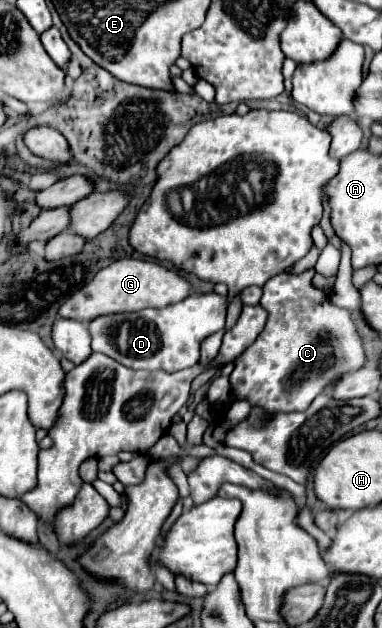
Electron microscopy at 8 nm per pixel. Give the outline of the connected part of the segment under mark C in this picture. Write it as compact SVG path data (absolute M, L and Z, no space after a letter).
M282 271L270 277L262 287L260 305L268 309L268 323L258 339L234 361L234 371L230 375L230 385L236 391L238 399L246 397L250 405L260 405L268 413L274 411L302 411L308 409L310 401L322 393L322 389L336 377L356 371L364 365L362 341L352 323L350 311L336 307L330 297L312 285L312 271L290 273Z

